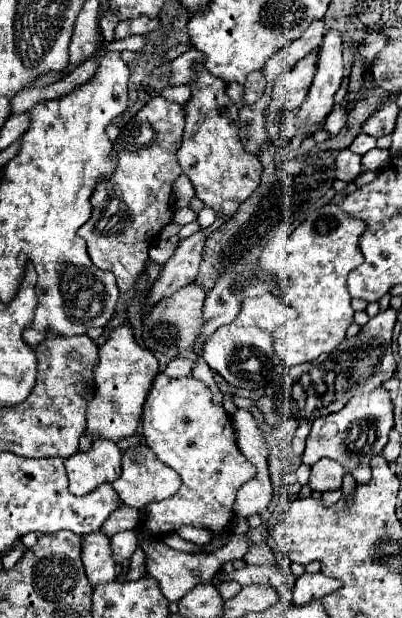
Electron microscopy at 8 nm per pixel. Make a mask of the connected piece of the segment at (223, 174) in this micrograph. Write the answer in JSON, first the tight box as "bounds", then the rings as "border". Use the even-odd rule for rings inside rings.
{"bounds":[179,63,263,217],"border":[[[195,63],[195,73],[197,79],[189,81],[187,85],[191,87],[191,99],[185,103],[185,131],[179,147],[179,165],[183,175],[189,177],[189,181],[195,187],[195,195],[209,207],[215,209],[217,215],[231,217],[237,207],[257,189],[259,185],[259,175],[263,171],[261,159],[257,153],[245,151],[245,145],[241,143],[239,137],[239,109],[233,105],[233,101],[225,95],[225,83],[221,79],[215,79],[205,71],[205,67],[199,67]]]}

